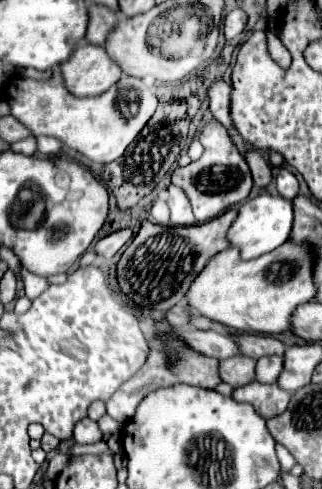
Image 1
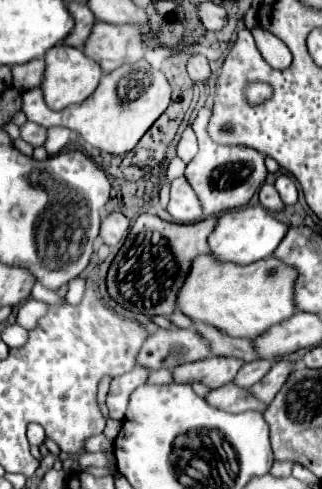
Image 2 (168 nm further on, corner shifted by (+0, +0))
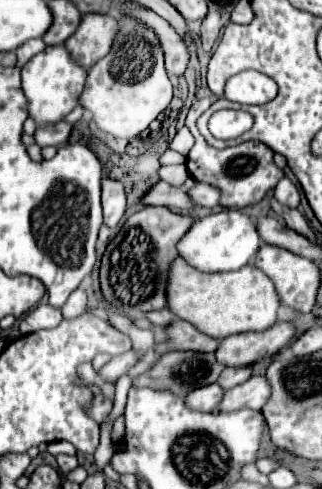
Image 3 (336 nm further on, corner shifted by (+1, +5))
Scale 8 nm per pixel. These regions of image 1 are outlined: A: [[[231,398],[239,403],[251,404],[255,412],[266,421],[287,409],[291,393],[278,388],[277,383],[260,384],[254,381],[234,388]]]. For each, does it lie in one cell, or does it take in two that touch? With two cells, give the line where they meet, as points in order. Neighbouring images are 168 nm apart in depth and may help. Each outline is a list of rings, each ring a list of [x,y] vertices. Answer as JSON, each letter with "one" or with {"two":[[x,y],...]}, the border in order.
{"A":"one"}

